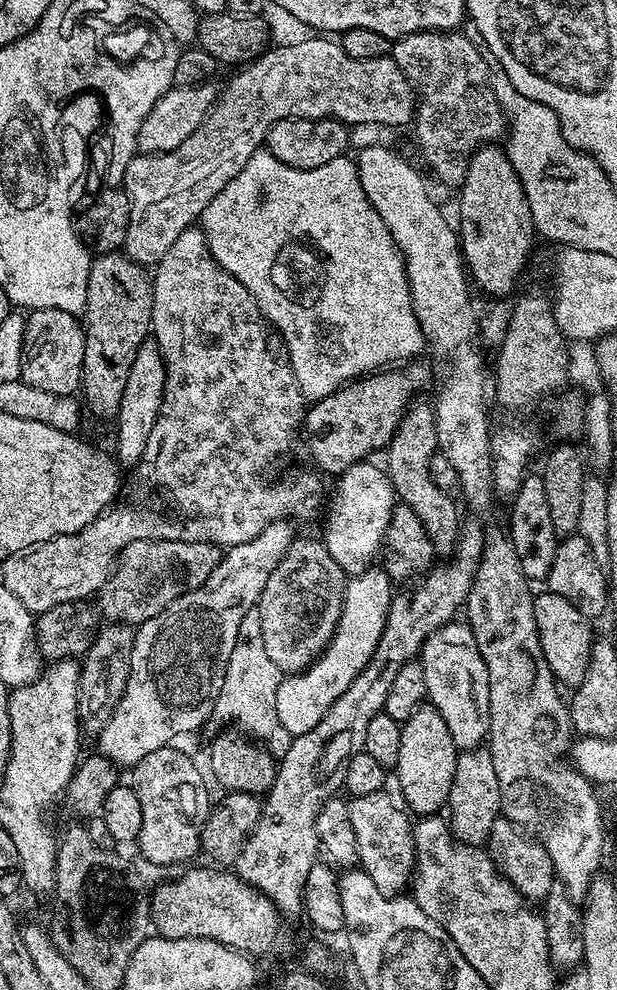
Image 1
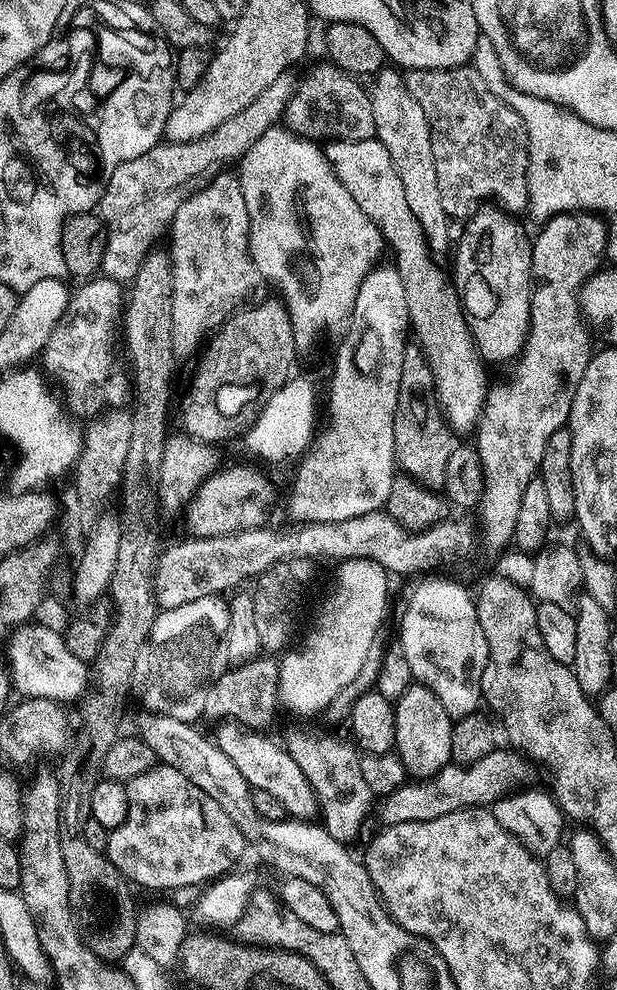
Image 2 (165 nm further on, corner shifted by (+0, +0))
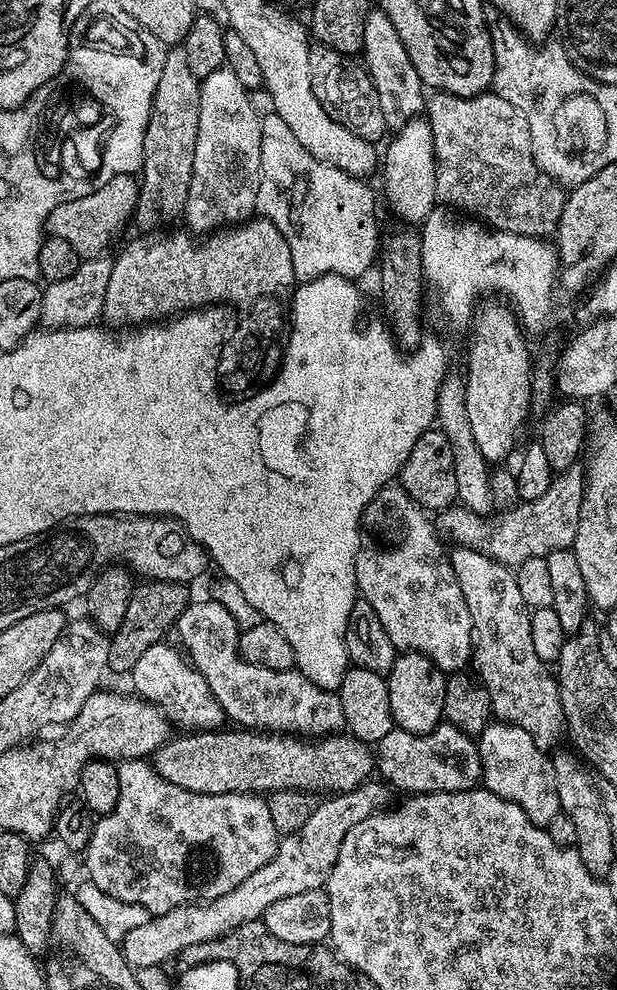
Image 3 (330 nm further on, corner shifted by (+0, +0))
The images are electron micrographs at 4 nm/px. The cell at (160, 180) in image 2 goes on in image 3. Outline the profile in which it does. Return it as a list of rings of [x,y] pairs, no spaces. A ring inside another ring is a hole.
[[[135,175],[116,176],[110,182],[106,182],[102,190],[95,190],[77,198],[75,203],[57,208],[51,220],[52,229],[75,244],[74,250],[81,258],[94,260],[109,251],[107,248],[123,234],[124,227],[135,217],[139,193],[140,186]]]

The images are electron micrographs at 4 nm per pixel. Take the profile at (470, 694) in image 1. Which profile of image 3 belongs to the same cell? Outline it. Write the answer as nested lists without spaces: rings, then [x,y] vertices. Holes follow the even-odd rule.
[[[380,488],[360,517],[356,586],[363,600],[374,606],[374,614],[378,614],[382,626],[386,626],[386,634],[390,634],[390,642],[394,642],[398,650],[426,654],[434,666],[451,674],[469,667],[474,651],[472,619],[470,610],[466,610],[466,598],[462,598],[462,586],[458,586],[458,578],[454,578],[449,553],[440,545],[441,537],[428,516],[429,513],[415,504],[403,488]]]

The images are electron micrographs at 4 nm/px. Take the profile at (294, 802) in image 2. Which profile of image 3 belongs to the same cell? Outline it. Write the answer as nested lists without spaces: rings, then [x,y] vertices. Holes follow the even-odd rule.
[[[161,642],[150,646],[150,650],[145,650],[142,658],[134,662],[130,679],[136,687],[133,688],[135,695],[161,708],[177,729],[202,732],[223,729],[226,717],[222,706],[218,706],[218,698],[214,698],[210,686],[206,686],[206,678],[202,678],[200,671],[186,659],[185,653],[176,648],[171,648],[168,642]]]

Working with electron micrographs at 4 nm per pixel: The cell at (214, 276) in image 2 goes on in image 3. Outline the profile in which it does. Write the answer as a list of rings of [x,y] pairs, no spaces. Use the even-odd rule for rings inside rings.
[[[227,66],[214,70],[214,74],[200,81],[194,174],[190,178],[188,205],[184,207],[183,215],[193,233],[215,233],[229,222],[249,219],[257,211],[256,199],[262,170],[262,116],[256,113],[251,98],[249,90],[238,82]]]

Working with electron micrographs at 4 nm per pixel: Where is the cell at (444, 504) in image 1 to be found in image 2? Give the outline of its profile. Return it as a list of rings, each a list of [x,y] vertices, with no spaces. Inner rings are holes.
[[[409,342],[402,350],[402,382],[398,382],[398,410],[394,410],[394,450],[397,465],[407,475],[428,485],[443,489],[446,478],[446,462],[454,454],[458,443],[457,433],[440,409],[436,396],[436,382],[432,366],[419,343]]]

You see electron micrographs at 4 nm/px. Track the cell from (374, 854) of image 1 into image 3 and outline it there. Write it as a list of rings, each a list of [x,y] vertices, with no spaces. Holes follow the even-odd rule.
[[[205,598],[197,602],[189,603],[188,609],[176,619],[175,631],[180,632],[179,643],[186,653],[187,659],[193,668],[196,668],[206,678],[206,686],[218,698],[218,706],[222,706],[225,717],[232,720],[233,725],[244,730],[259,730],[261,732],[279,732],[303,736],[305,738],[319,738],[339,733],[345,727],[342,714],[342,702],[336,692],[322,690],[322,686],[314,686],[310,678],[306,678],[295,670],[274,670],[266,666],[254,665],[241,659],[237,652],[237,644],[240,641],[241,629],[234,622],[234,618],[226,606],[222,606],[217,600]]]

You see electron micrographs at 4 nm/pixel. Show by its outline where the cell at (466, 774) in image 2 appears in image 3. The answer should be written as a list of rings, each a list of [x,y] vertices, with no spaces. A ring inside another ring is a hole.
[[[365,782],[349,792],[332,794],[321,799],[324,801],[313,807],[310,818],[306,818],[306,823],[302,825],[302,830],[283,837],[277,843],[274,858],[270,858],[266,866],[254,870],[254,874],[250,874],[250,878],[242,882],[242,886],[234,886],[230,894],[222,894],[207,902],[178,905],[168,913],[153,915],[144,926],[135,927],[122,941],[126,962],[133,970],[167,965],[167,960],[171,956],[172,959],[179,957],[186,946],[198,946],[198,942],[216,940],[246,922],[261,919],[264,911],[282,898],[306,894],[306,890],[324,888],[334,870],[334,862],[338,862],[338,854],[342,850],[346,834],[389,807],[389,785],[383,782],[372,783]]]

